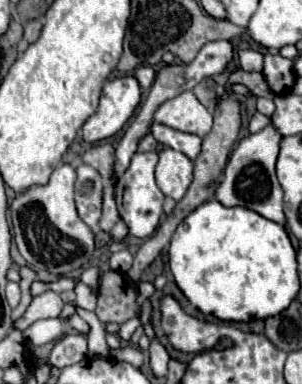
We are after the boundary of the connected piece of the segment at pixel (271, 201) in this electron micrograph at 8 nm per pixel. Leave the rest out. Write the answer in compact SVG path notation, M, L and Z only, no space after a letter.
M269 123L265 129L261 129L255 135L249 135L245 139L241 139L237 143L237 147L231 153L231 159L223 171L223 177L219 181L219 189L217 189L217 201L233 207L233 205L241 205L247 207L251 211L257 211L259 215L285 225L285 215L283 215L283 189L277 181L277 173L275 173L275 163L279 157L279 143L281 143L283 135L275 129L273 123Z

